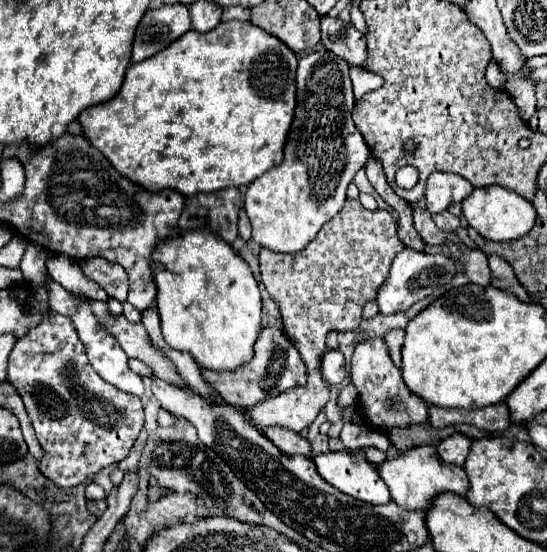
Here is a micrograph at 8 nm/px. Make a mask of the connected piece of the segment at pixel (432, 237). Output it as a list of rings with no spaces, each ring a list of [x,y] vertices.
[[[416,207],[412,221],[414,221],[414,229],[418,231],[418,235],[422,237],[422,241],[426,245],[444,245],[446,241],[454,241],[452,233],[444,233],[436,227],[436,223],[432,221],[432,215],[426,207]]]

